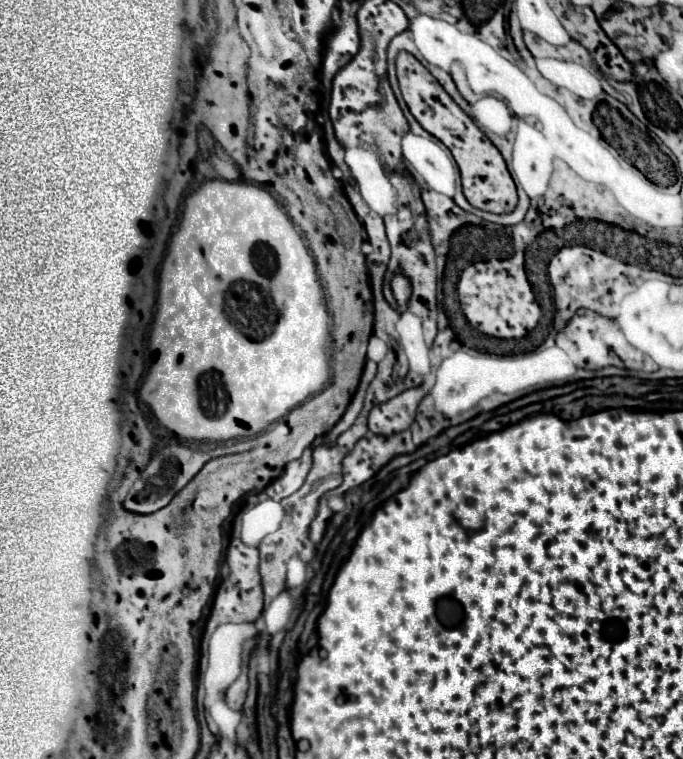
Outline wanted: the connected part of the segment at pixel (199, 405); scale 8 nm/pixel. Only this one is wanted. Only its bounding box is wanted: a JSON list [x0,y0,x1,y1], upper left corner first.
[140,178,330,442]

